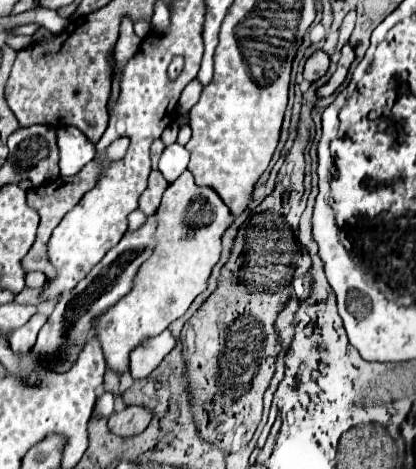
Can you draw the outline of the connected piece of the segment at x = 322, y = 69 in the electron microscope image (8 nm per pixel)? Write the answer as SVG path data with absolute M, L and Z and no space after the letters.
M317 51L305 63L305 77L309 81L317 81L317 79L321 79L327 73L327 69L329 69L329 57L327 57L327 53Z

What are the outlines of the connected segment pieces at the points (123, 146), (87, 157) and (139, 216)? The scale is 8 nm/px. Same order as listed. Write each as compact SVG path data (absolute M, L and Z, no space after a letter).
M127 137L117 139L113 145L109 145L109 149L107 149L107 159L109 159L109 161L121 159L121 157L127 153L127 147L129 147L129 139L127 139Z
M59 127L57 145L61 175L79 173L79 169L87 165L95 155L95 145L89 139L85 139L85 135L77 127Z
M136 209L129 214L128 230L136 231L137 229L140 229L144 225L146 220L147 216L140 209Z

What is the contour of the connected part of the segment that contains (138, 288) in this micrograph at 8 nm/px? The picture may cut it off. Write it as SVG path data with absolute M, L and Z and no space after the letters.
M183 171L181 177L167 187L157 209L157 219L157 249L151 259L141 265L133 289L105 315L95 319L95 331L101 341L105 361L119 373L129 371L131 349L135 349L145 337L159 335L167 329L169 323L179 319L193 299L207 289L209 275L221 257L223 233L233 223L227 205L217 197L217 193L213 193L213 189L197 187L189 171Z

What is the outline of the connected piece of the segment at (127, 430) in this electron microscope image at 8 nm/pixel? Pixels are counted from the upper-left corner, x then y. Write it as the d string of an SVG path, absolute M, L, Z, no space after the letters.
M131 405L109 417L109 431L119 437L133 437L139 435L151 423L151 419L153 419L151 409L143 405Z

